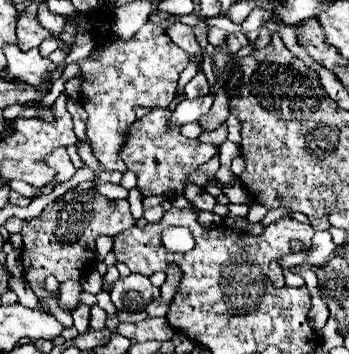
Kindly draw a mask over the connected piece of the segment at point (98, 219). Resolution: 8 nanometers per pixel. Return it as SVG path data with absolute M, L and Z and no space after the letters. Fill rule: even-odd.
M97 191L67 193L63 199L53 201L37 219L29 219L23 227L23 277L39 299L53 297L45 289L45 279L53 275L59 283L67 279L79 281L95 261L95 239L99 235L117 235L133 227L135 221L129 211L129 201L109 201Z

